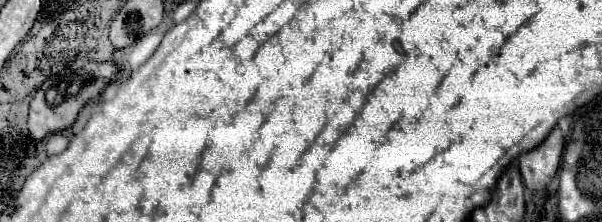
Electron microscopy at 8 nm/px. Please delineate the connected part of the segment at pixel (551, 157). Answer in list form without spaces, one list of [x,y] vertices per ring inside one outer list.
[[[555,128],[543,144],[539,144],[535,150],[523,154],[517,162],[521,180],[531,192],[545,190],[547,184],[555,178],[563,154],[563,136],[561,130]]]

